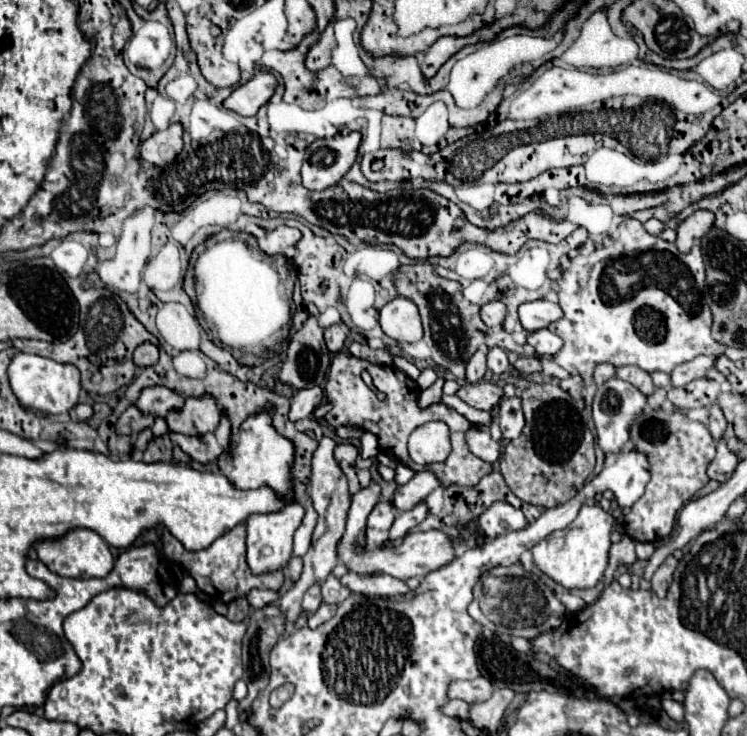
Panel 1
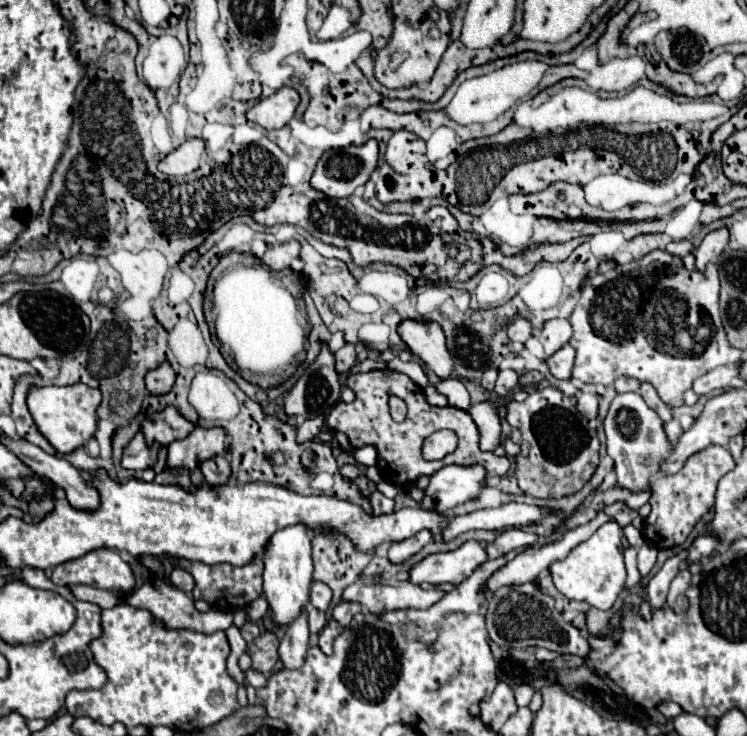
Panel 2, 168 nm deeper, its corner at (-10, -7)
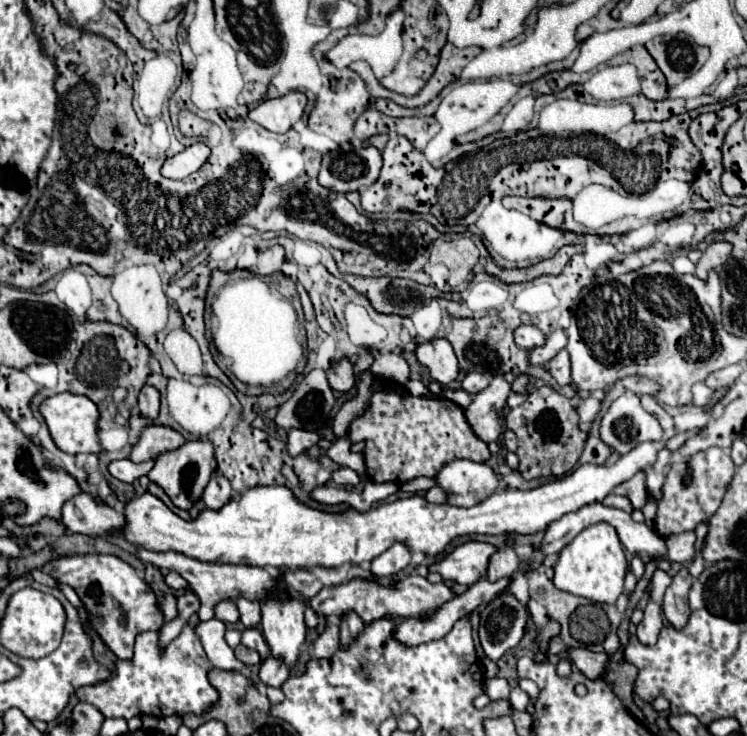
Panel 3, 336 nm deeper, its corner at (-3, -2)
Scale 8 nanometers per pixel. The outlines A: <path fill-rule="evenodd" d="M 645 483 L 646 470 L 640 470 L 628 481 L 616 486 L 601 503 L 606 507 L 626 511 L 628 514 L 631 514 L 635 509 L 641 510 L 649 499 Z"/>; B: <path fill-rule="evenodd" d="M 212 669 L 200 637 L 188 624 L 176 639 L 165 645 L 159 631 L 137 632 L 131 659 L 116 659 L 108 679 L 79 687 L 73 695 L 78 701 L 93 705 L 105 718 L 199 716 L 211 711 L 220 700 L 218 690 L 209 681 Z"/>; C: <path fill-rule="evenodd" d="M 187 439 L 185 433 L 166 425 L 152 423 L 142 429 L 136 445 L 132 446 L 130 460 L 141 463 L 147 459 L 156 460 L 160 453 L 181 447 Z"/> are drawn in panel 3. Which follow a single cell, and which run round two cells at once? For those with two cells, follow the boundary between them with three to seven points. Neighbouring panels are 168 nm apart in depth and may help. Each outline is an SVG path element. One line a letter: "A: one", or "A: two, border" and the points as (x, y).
A: two, border (612, 492), (626, 497), (634, 509)
B: one
C: one

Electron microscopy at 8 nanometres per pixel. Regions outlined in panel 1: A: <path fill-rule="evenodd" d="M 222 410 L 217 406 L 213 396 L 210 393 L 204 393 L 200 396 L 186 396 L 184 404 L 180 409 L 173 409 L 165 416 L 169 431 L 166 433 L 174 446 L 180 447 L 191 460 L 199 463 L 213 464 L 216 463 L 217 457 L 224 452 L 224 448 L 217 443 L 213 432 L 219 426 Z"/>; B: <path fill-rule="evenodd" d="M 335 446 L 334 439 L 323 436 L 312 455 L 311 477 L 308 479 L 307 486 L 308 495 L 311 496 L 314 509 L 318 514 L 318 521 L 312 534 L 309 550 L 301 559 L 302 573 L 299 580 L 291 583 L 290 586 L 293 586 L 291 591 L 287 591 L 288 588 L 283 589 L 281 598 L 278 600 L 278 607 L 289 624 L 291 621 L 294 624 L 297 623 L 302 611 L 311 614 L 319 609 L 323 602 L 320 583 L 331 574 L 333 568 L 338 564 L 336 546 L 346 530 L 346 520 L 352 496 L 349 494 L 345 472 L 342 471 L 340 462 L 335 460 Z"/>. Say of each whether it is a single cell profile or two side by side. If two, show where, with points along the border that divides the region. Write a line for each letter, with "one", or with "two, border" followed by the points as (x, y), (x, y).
A: two, border (169, 430), (191, 435), (212, 433)
B: two, border (319, 584), (313, 584), (304, 593), (301, 600), (302, 610)

